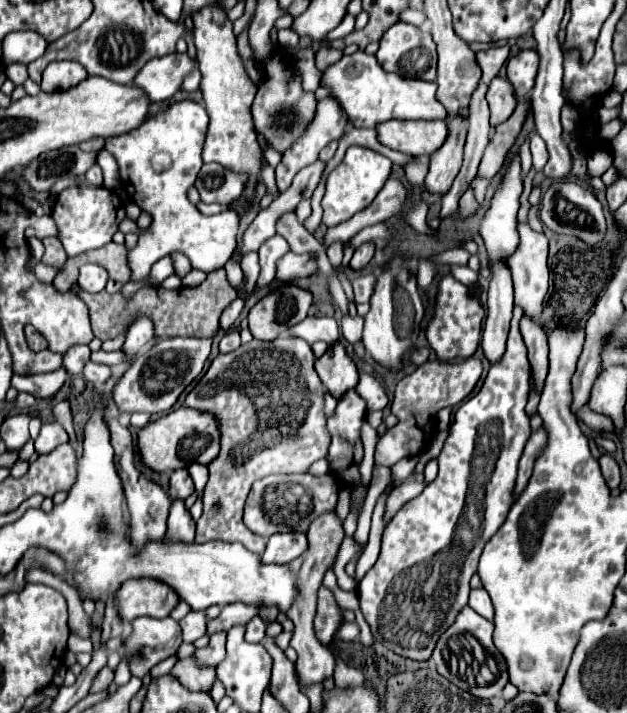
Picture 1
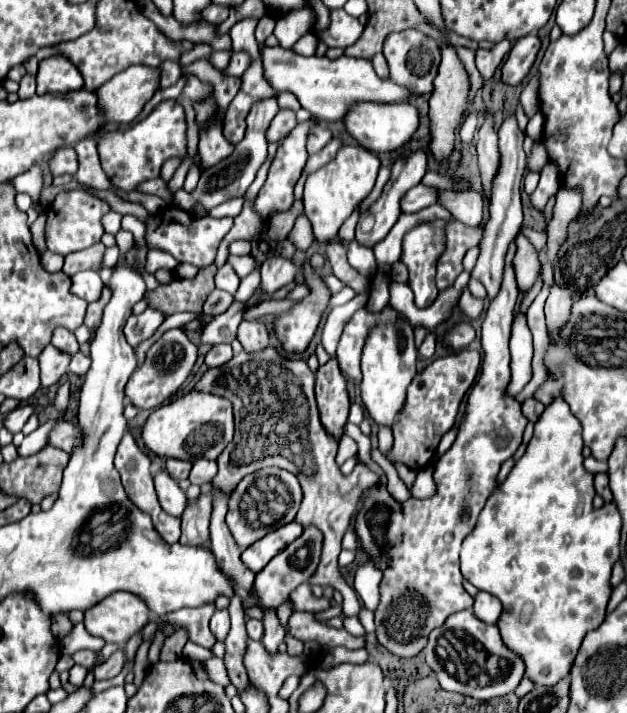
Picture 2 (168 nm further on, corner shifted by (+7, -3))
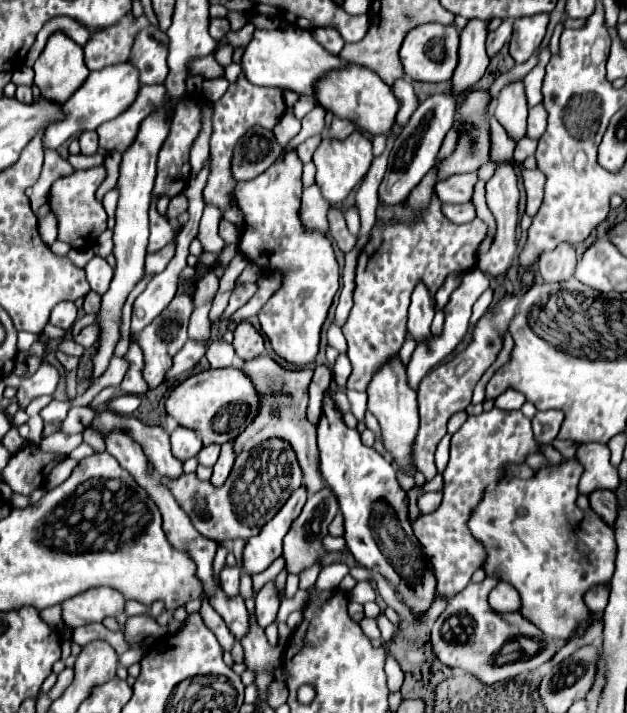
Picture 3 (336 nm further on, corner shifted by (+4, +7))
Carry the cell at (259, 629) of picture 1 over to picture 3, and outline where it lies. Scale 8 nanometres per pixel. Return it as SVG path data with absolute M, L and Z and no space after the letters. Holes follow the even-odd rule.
M269 580L255 596L255 612L259 626L267 628L269 624L273 624L277 610L279 610L279 596L275 592L275 580Z

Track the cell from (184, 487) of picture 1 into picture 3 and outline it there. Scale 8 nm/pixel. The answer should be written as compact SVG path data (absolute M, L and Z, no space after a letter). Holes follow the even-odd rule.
M177 426L171 432L171 450L173 450L173 456L179 458L181 462L199 454L201 448L203 448L203 442L199 440L195 430L185 428L185 426Z

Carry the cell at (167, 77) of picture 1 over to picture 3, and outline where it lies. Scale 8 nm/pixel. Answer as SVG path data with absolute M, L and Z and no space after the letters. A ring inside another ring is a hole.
M115 64L101 70L93 70L85 82L77 88L77 92L61 106L63 118L55 120L45 134L45 146L47 148L59 148L69 136L85 130L97 130L99 124L113 120L119 116L119 112L125 112L127 106L131 106L131 100L135 100L135 92L139 90L139 74L131 64Z

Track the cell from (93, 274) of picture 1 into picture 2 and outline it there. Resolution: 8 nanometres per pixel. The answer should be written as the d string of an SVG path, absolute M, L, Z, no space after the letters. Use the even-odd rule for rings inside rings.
M86 270L86 272L78 272L72 276L72 294L84 298L86 302L96 302L100 298L104 284L98 276L98 272Z

